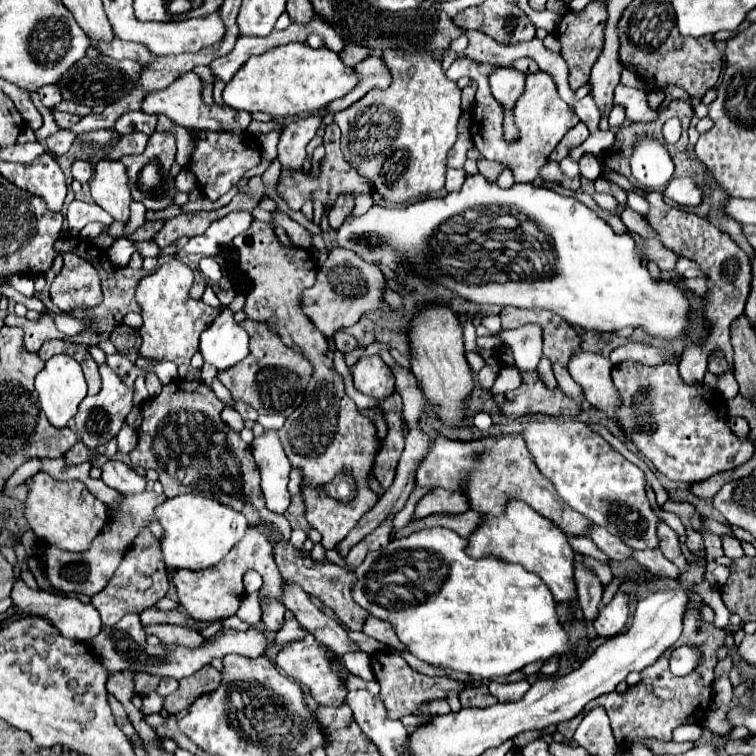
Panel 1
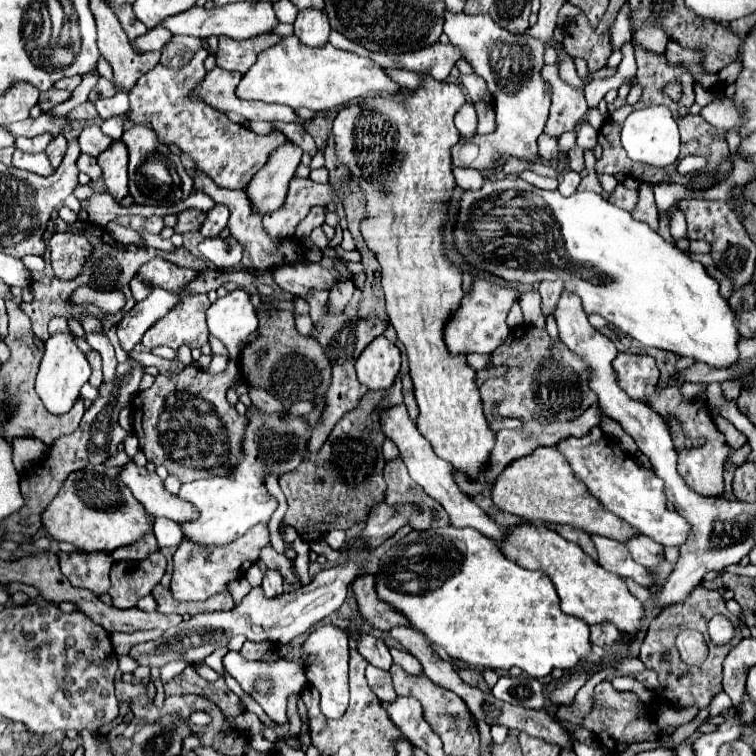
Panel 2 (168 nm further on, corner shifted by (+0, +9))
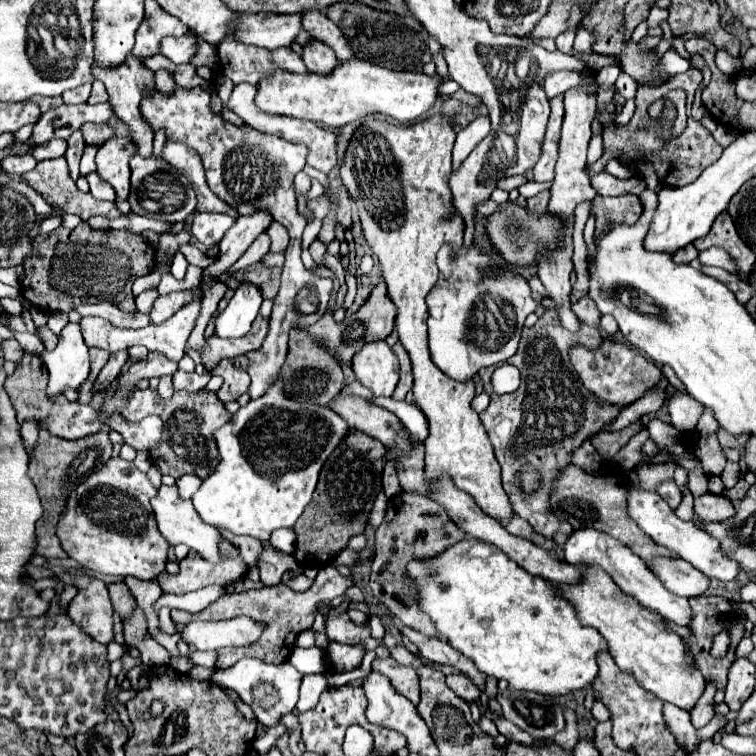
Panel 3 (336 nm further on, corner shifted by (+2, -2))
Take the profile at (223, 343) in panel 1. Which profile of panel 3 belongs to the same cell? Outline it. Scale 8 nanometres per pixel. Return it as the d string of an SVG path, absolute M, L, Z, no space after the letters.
M241 282L229 306L219 314L215 322L215 334L221 338L241 338L251 330L253 320L259 314L263 296L251 282Z

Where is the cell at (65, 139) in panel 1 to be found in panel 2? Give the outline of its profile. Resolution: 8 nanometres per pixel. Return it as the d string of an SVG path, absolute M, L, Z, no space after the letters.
M57 135L57 137L47 145L45 153L47 153L47 157L49 157L49 161L51 161L51 165L53 165L55 169L59 167L61 157L65 155L65 151L67 151L67 141L65 141L63 135Z

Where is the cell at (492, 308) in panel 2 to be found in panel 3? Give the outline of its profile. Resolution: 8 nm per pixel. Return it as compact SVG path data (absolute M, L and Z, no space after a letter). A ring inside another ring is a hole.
M443 246L437 254L437 266L439 266L439 280L433 286L433 290L427 296L427 306L429 306L429 352L431 352L431 360L433 364L445 372L447 376L451 376L453 380L459 382L467 382L471 380L483 366L493 366L493 364L501 364L507 362L515 352L517 352L517 344L519 344L519 336L521 336L521 328L525 318L537 310L537 306L541 302L533 300L531 296L531 288L527 284L527 280L517 274L507 270L509 280L499 280L503 278L503 274L497 274L493 270L493 252L485 252L479 250L477 246L461 246L457 252L451 246ZM485 294L491 294L493 298L501 298L503 302L509 302L515 308L517 314L517 324L515 324L515 332L509 338L509 342L505 342L503 346L499 346L497 350L481 350L477 346L473 346L469 342L469 318L471 318L471 310L475 306L475 302L479 302Z

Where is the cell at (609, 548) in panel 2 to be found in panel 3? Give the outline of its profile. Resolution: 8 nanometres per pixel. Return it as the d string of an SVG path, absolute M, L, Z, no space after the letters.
M579 528L579 530L573 530L573 534L569 536L569 540L565 542L563 556L565 556L565 560L569 564L583 564L583 566L599 566L599 568L603 568L625 594L633 596L643 608L653 610L661 618L671 620L671 622L675 622L679 626L689 626L691 624L693 612L691 612L689 600L681 598L681 596L675 596L673 592L669 592L663 586L663 582L645 566L645 562L639 556L635 556L619 540L607 536L607 534L599 532L599 530L593 530L593 528Z

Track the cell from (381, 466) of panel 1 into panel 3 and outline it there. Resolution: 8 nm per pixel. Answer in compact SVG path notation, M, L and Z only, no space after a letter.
M399 494L393 500L389 500L389 508L385 514L383 524L377 528L375 536L375 560L373 560L373 572L371 572L371 590L373 594L391 610L393 616L397 616L405 626L419 630L421 634L429 638L439 638L441 634L435 630L433 620L419 608L415 600L415 588L411 578L405 574L407 564L411 560L427 560L435 558L441 552L445 552L449 546L469 538L445 512L445 508L429 500L425 496L413 496L413 494Z

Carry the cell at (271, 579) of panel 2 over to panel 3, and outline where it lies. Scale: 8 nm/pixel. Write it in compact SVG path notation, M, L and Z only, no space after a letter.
M261 542L261 544L263 544L263 552L257 560L257 570L259 570L261 582L265 586L279 584L283 572L287 572L287 570L293 570L293 572L301 570L303 572L303 568L299 568L299 564L295 562L295 558L291 554L277 552L269 542Z

